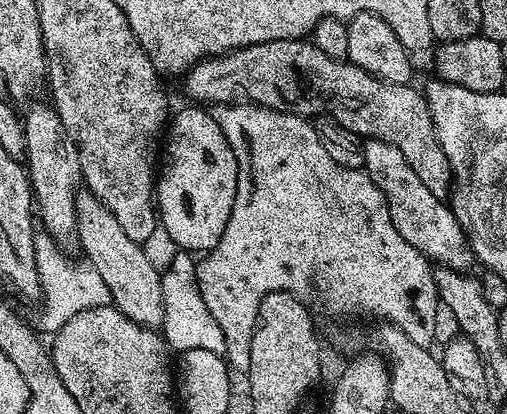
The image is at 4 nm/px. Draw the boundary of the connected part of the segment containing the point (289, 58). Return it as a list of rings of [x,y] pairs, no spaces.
[[[305,38],[252,44],[246,48],[235,48],[223,56],[211,56],[198,60],[189,69],[184,80],[185,92],[193,99],[190,101],[200,102],[205,106],[248,102],[259,108],[274,108],[280,112],[290,112],[306,118],[329,116],[335,122],[339,122],[339,126],[351,130],[359,138],[378,140],[387,142],[387,146],[395,146],[395,150],[403,154],[411,170],[419,174],[423,186],[427,186],[427,190],[431,190],[431,194],[435,194],[437,200],[450,199],[453,171],[447,162],[447,154],[443,154],[443,146],[439,146],[429,103],[425,101],[424,95],[418,89],[416,92],[409,84],[392,84],[375,78],[347,58],[336,60],[323,54],[319,46],[315,46]]]

